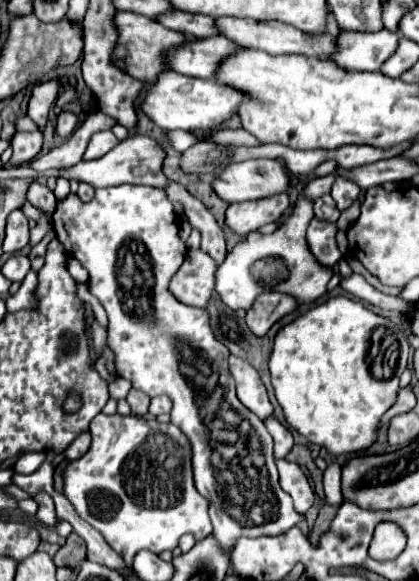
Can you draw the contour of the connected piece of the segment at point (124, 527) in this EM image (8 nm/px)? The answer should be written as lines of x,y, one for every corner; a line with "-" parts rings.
96,415
90,423
92,445
88,453
70,463
64,473
64,495
74,505
76,513
90,523
96,531
102,533
104,541
124,557
126,563
132,563
132,557
140,549
152,553
172,551
184,533
192,533
198,541
212,533
212,523
208,517
208,499
204,499
196,487
192,475
192,445
188,437
174,423
146,421
136,415

